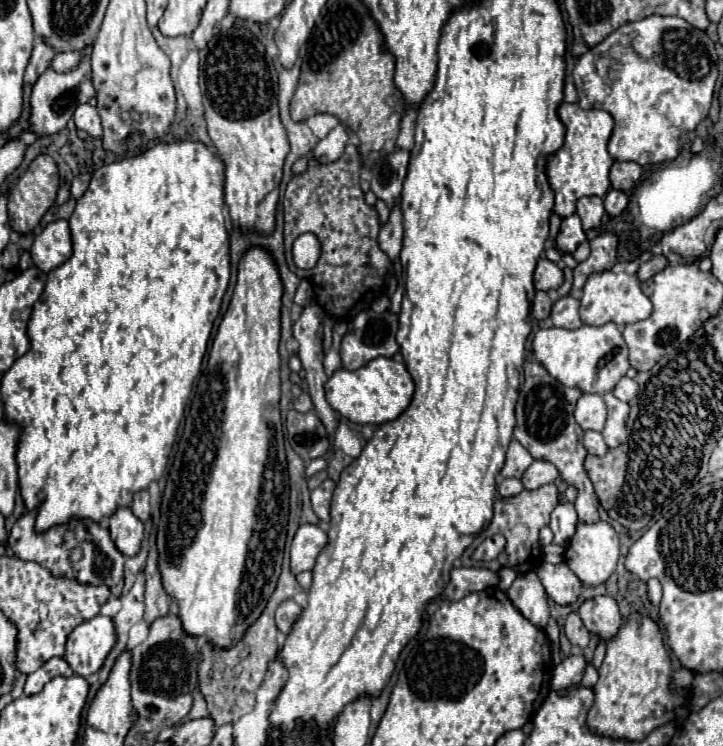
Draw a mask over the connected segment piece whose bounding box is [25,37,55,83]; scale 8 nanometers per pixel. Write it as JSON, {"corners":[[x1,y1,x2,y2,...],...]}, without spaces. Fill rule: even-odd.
{"corners":[[39,37,35,41,33,55,31,55,31,61,25,71,25,83,35,83,37,77,49,67,49,61,53,59,53,55,55,55,55,49,51,49,51,45,47,45,47,41,43,41,43,37]]}

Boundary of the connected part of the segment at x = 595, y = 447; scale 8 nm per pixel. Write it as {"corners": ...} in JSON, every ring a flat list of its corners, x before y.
{"corners":[[585,431,585,439,583,439,585,449,589,451,589,455,597,455,603,457,607,453,607,445,603,441,603,435,599,431]]}

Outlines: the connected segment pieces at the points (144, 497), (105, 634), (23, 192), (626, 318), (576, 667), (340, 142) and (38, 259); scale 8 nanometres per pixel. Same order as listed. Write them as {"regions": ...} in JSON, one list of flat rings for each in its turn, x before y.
{"regions":[[[147,489,133,495,131,511,133,511,141,521,147,521,147,519,149,519,149,491,147,491]],[[97,615,71,631,67,639,65,661,77,675,89,677,99,671,111,647,115,645,115,639,113,621]],[[39,155,29,165,25,175,19,177,19,181,9,191,9,223,11,223,11,229,21,233,21,235,33,233,33,229,39,225,39,221,47,213,47,209,55,203,57,191,59,191,57,165,49,155]],[[599,271,599,273,593,273,583,287,579,313,581,313,581,321,587,325,605,325,613,321,619,327,623,327,627,323,637,323,647,319,651,311,653,311,653,305,641,291,641,281,637,279,637,275,629,275,623,271,621,273]],[[571,655,571,657,563,659,561,665,557,665,553,671,551,687,555,691,559,691,559,689,579,685,583,679,583,673,585,673,585,665,587,665,587,659,583,655]],[[337,125,325,139,321,139,317,143,317,147,313,149,313,157,315,161,319,161,321,165,327,165,331,161,337,161,345,149,345,143,347,143,349,135,347,135,347,129,343,125]],[[65,219,49,223,39,235,35,235,31,247,33,263,43,271,51,271,59,267,63,261,71,257,71,253,73,253,71,229]]]}

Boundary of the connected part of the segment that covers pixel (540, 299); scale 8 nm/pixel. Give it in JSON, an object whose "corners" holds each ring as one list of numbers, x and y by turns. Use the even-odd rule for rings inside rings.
{"corners":[[537,291,535,299,533,299,533,307,531,307,531,315,535,319,547,319,551,315,551,307,553,307,553,301,547,293,543,291]]}

